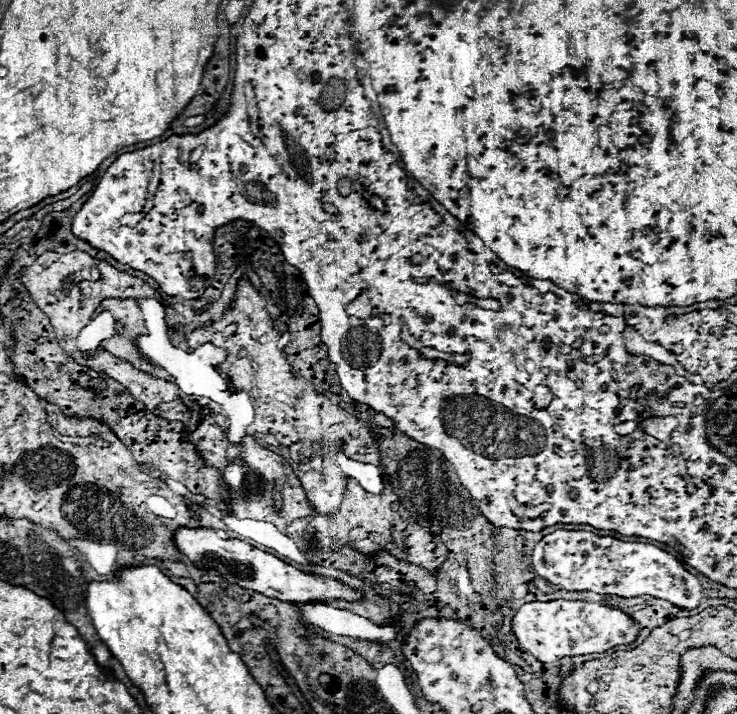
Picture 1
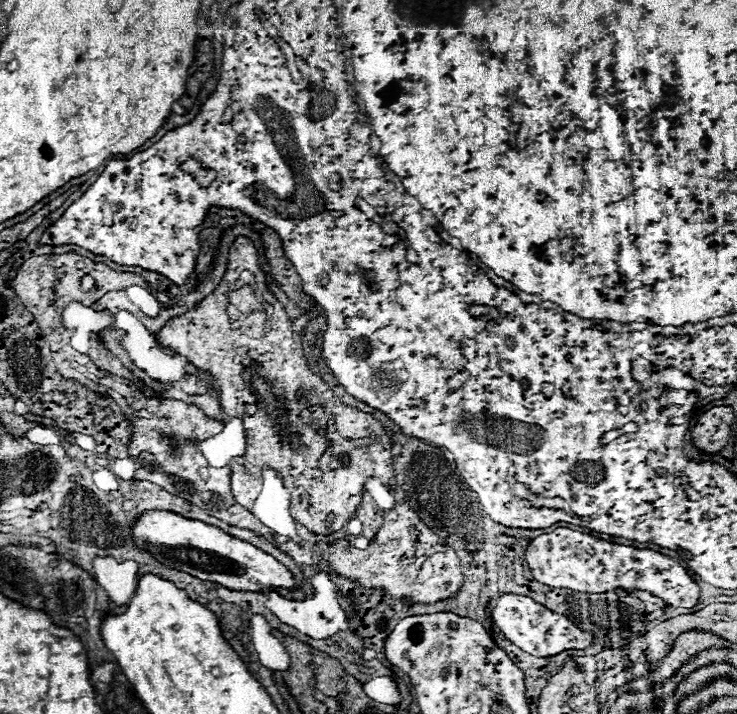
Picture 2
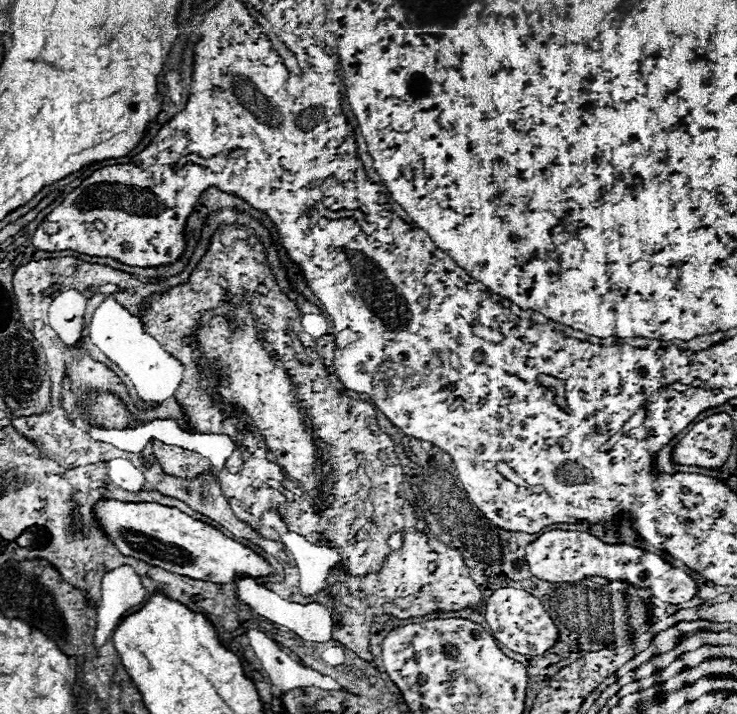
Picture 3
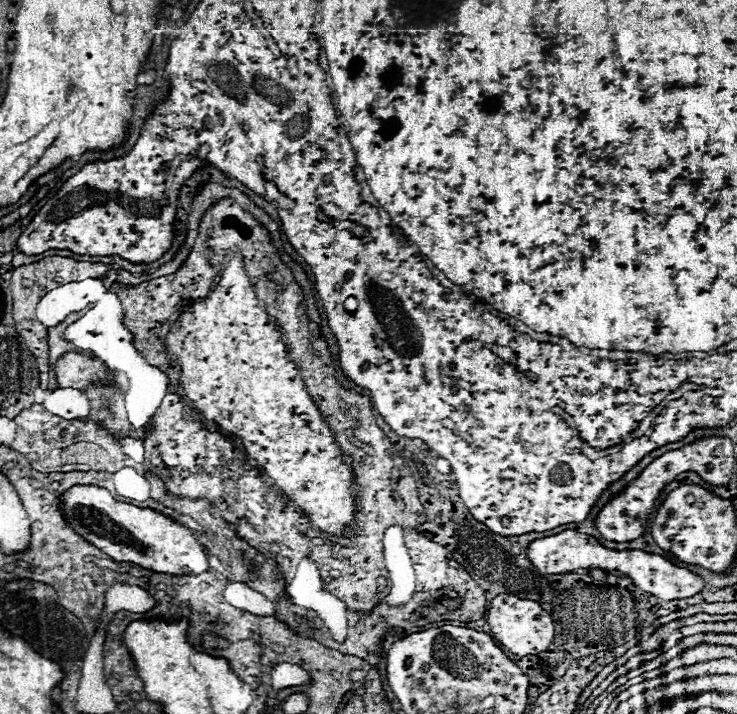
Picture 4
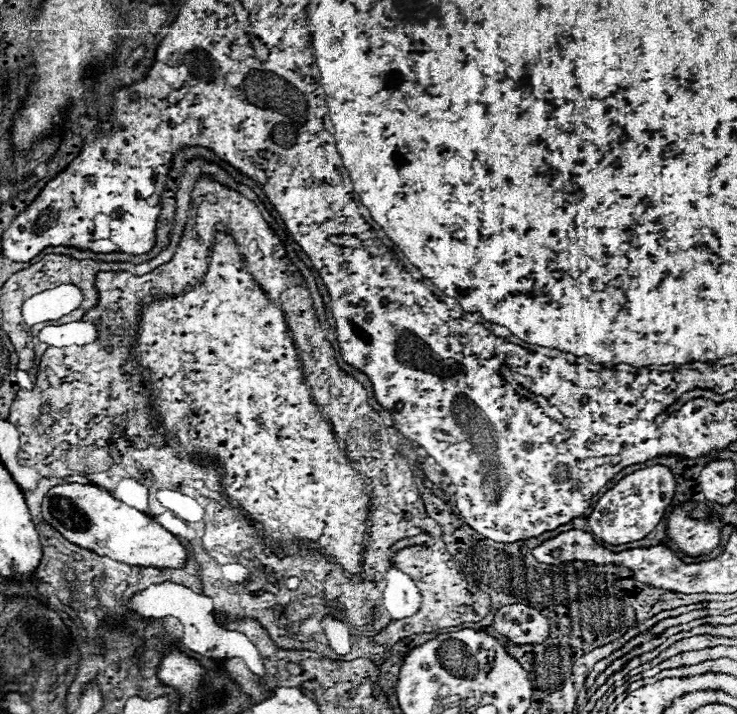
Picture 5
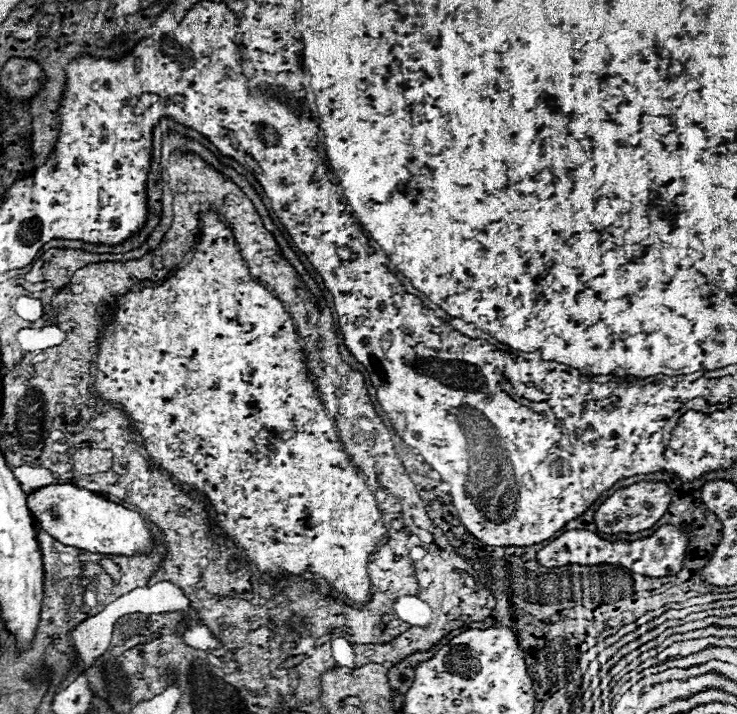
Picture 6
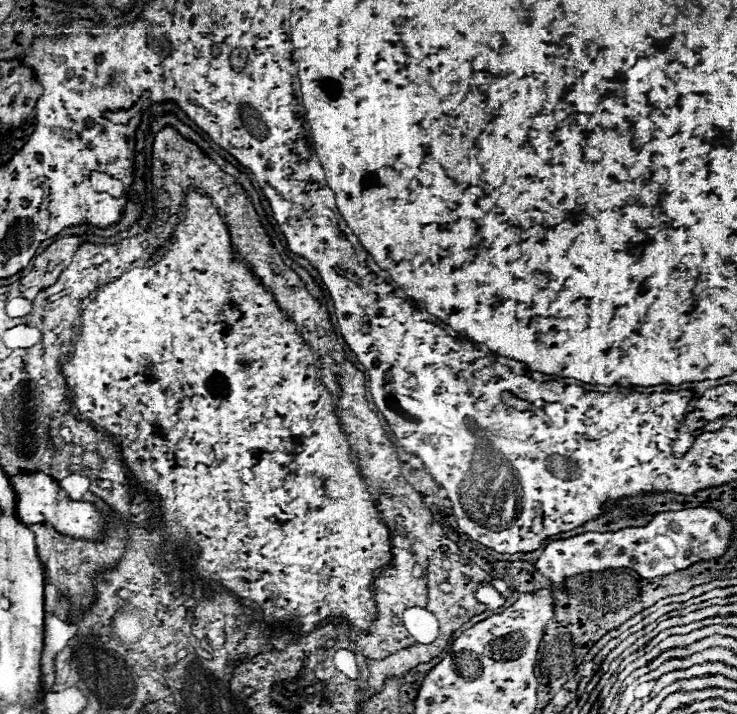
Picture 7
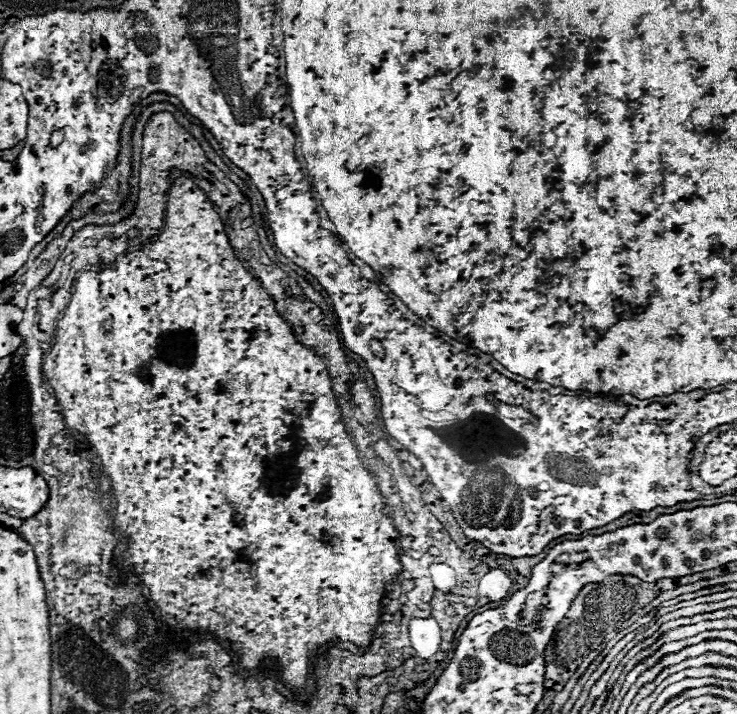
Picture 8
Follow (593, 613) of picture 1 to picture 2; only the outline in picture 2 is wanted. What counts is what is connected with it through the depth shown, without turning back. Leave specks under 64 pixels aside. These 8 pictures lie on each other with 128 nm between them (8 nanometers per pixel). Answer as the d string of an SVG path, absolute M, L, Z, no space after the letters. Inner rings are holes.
M502 594L490 600L488 606L492 610L494 626L498 626L498 630L508 640L512 640L512 644L516 644L518 648L534 656L556 656L564 650L584 650L584 648L590 648L596 640L592 632L584 632L572 618L564 614L556 614L526 596Z

